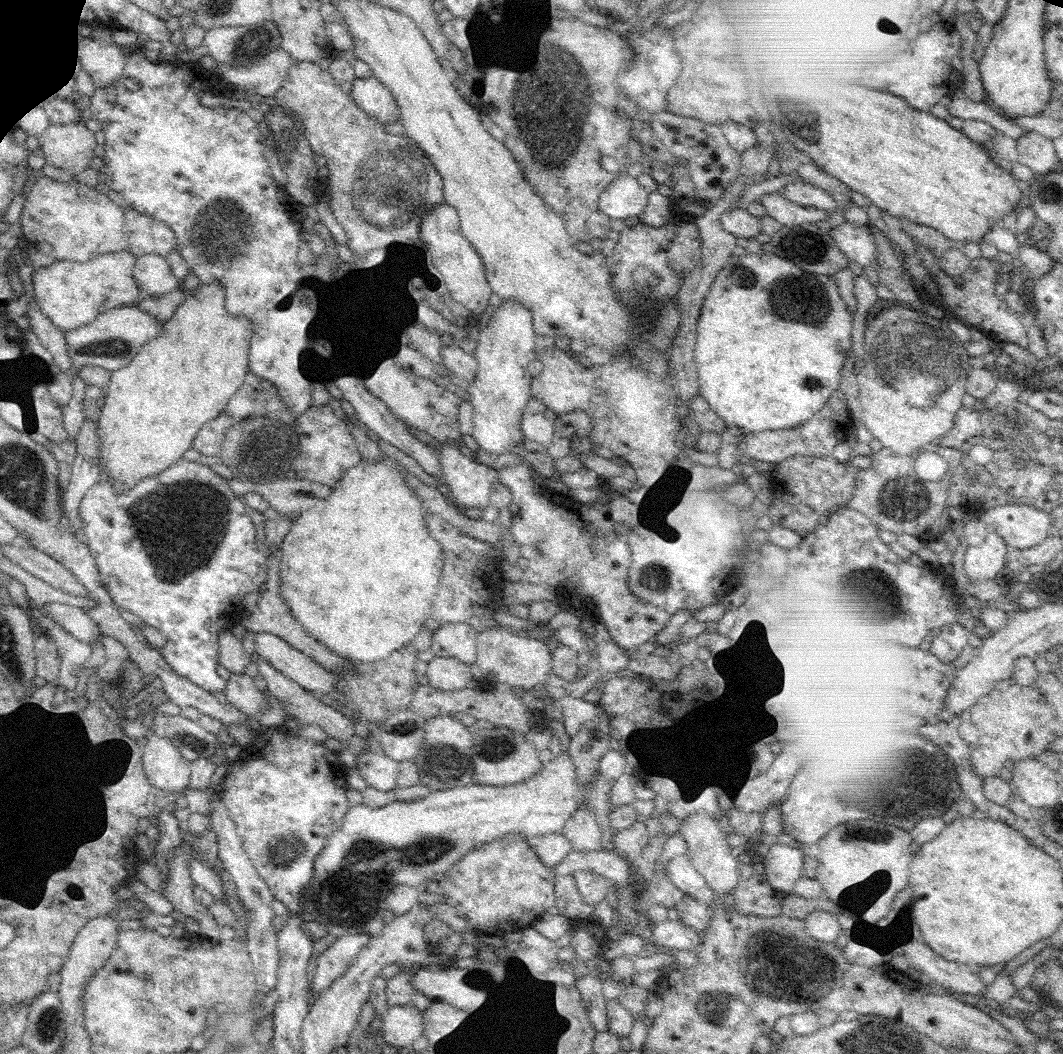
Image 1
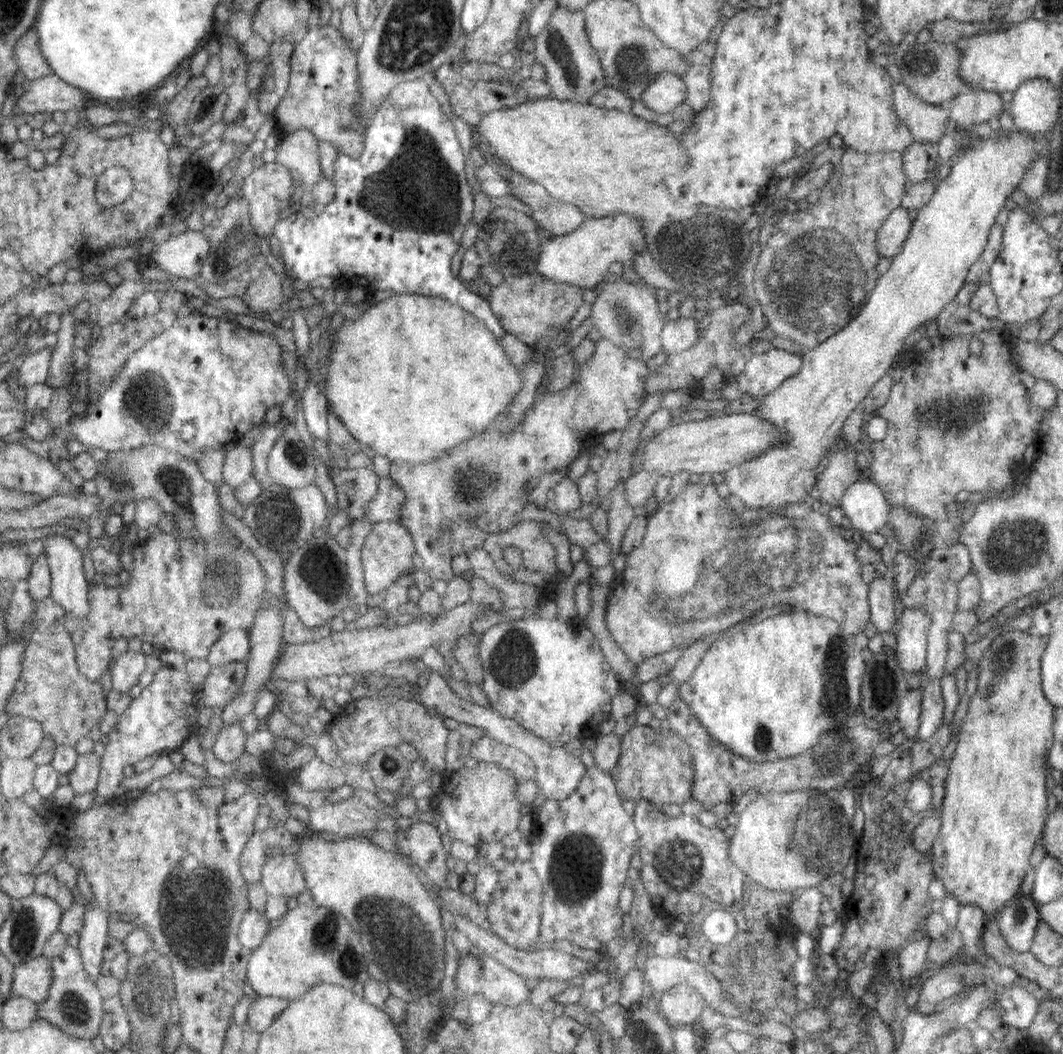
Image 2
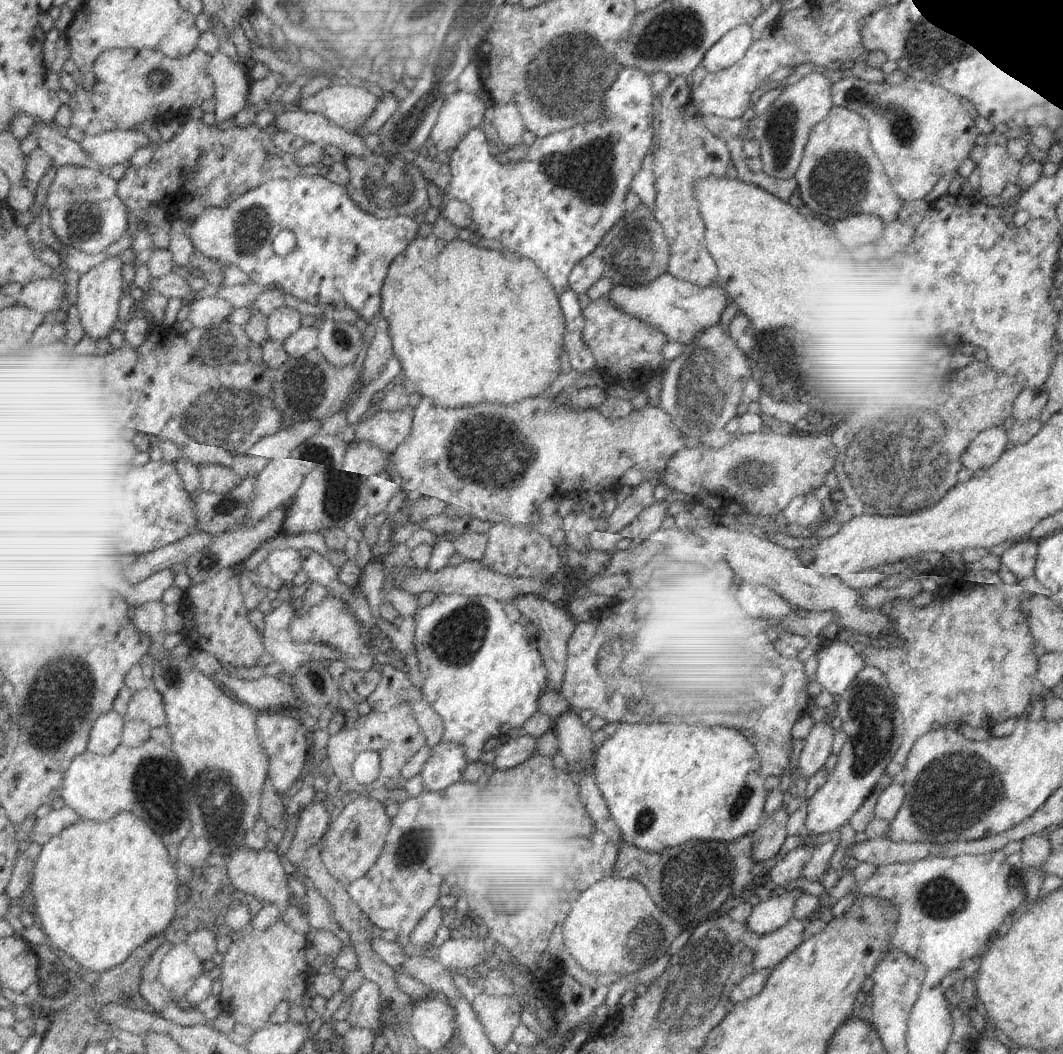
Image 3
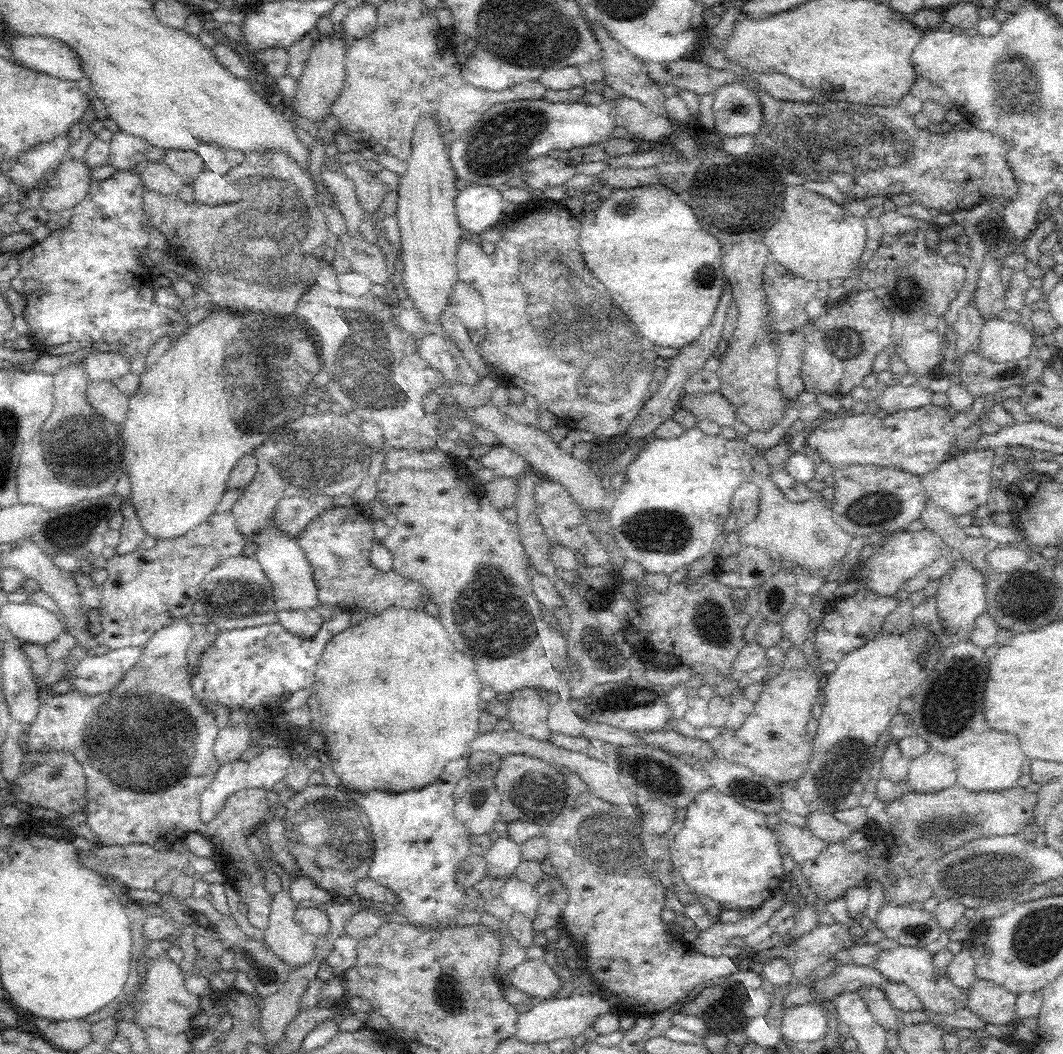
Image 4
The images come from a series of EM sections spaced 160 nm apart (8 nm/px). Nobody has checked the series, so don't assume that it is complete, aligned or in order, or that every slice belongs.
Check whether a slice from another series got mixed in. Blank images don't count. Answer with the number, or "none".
none

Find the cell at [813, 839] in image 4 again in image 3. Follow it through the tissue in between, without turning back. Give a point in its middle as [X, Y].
[139, 569]

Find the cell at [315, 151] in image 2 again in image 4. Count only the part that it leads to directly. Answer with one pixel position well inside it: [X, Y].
[230, 743]

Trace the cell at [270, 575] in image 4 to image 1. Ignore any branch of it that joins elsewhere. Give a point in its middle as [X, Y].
[203, 172]

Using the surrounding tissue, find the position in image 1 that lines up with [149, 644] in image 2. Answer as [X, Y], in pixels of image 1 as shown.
[520, 927]

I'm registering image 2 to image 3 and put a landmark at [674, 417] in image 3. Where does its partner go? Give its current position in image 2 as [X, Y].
[613, 356]

